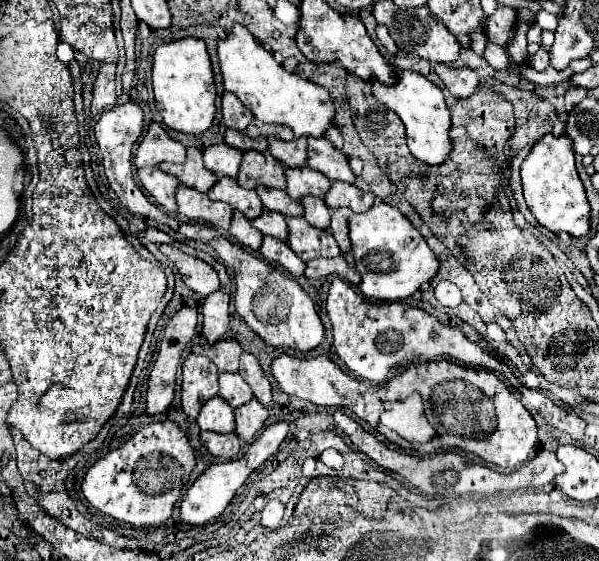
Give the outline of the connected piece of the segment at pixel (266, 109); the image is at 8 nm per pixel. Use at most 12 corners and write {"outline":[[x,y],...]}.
{"outline":[[240,23],[218,51],[224,89],[264,123],[324,135],[324,87],[286,71]]}

